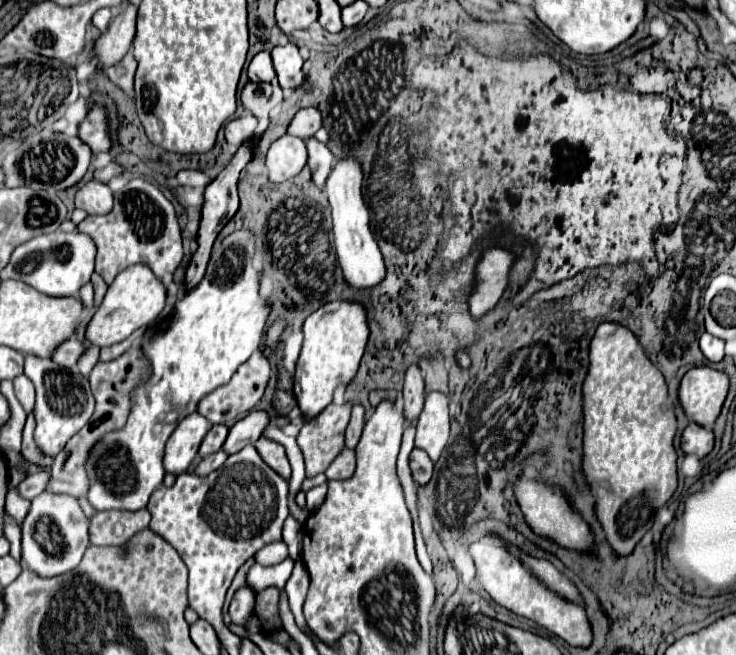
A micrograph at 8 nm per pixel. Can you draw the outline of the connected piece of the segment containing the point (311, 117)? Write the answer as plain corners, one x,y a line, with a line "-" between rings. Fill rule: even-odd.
308,107
308,109
300,109
292,123
288,125
288,135
294,135
294,137
300,137
302,141
308,141
310,137
314,137
314,133
322,127
322,119
320,119
320,111
316,111
314,107

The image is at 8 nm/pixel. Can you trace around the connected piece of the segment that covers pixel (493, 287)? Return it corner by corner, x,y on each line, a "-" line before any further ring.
492,247
484,251
484,257
478,263
478,283
470,295
470,311
476,319
498,303
508,285
508,269
512,263
514,255
504,249

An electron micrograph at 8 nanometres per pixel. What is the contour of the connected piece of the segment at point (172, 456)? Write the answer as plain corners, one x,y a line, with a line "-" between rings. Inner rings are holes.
192,413
178,423
164,449
166,473
180,475
190,467
190,463
198,455
198,447
204,435
208,433
208,429
210,429
210,423
200,413

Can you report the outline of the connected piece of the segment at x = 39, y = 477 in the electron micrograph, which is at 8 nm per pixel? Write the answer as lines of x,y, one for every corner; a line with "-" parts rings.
48,473
28,475
28,477
18,485
18,493
20,493
24,499
32,501
36,495
40,495
40,493
44,491
46,483
48,483

